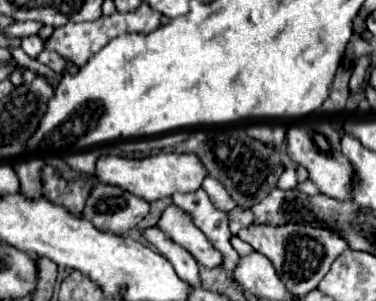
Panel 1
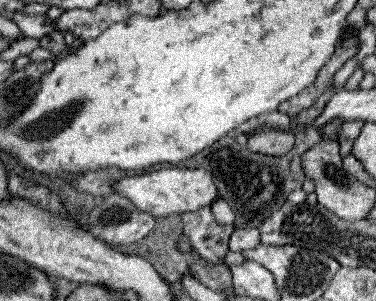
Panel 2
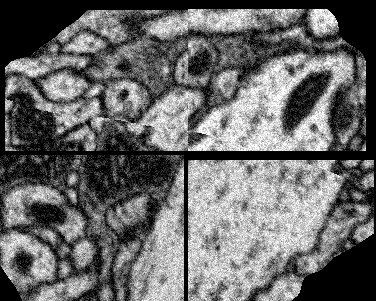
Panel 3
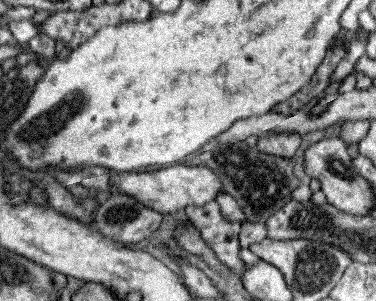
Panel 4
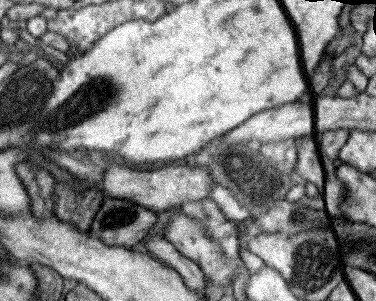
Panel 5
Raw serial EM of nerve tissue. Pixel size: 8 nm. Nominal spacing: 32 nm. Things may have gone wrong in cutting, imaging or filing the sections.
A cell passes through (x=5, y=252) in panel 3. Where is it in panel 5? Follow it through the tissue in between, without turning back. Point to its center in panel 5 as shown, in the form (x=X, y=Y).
(x=365, y=151)

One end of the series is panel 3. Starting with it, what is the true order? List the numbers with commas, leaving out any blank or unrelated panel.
3, 2, 4, 1, 5

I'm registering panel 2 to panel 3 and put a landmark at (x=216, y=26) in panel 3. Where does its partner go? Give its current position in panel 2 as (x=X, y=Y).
(x=78, y=236)

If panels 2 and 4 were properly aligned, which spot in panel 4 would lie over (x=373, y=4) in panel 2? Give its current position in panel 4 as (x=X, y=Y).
(x=365, y=7)

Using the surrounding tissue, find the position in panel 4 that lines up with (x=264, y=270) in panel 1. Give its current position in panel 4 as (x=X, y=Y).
(x=274, y=281)

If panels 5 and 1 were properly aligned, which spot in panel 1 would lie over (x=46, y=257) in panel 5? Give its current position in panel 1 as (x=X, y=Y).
(x=41, y=243)

